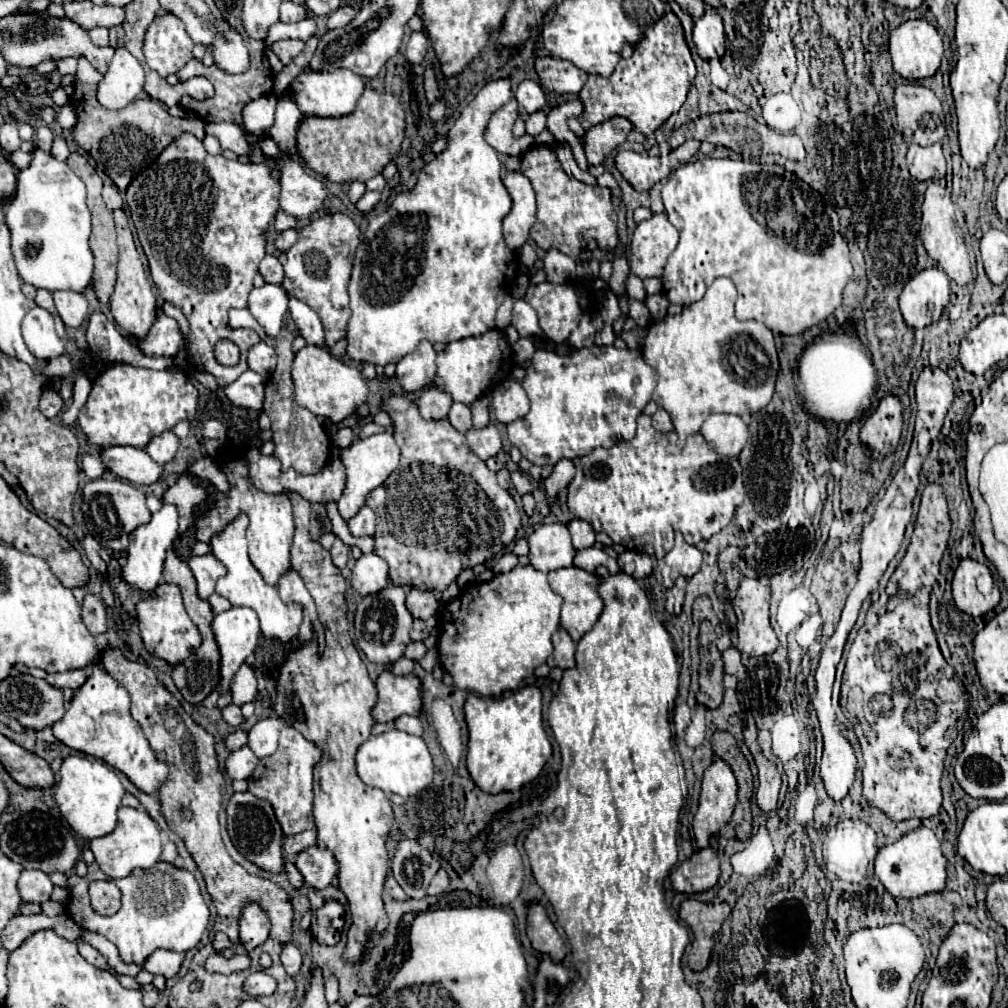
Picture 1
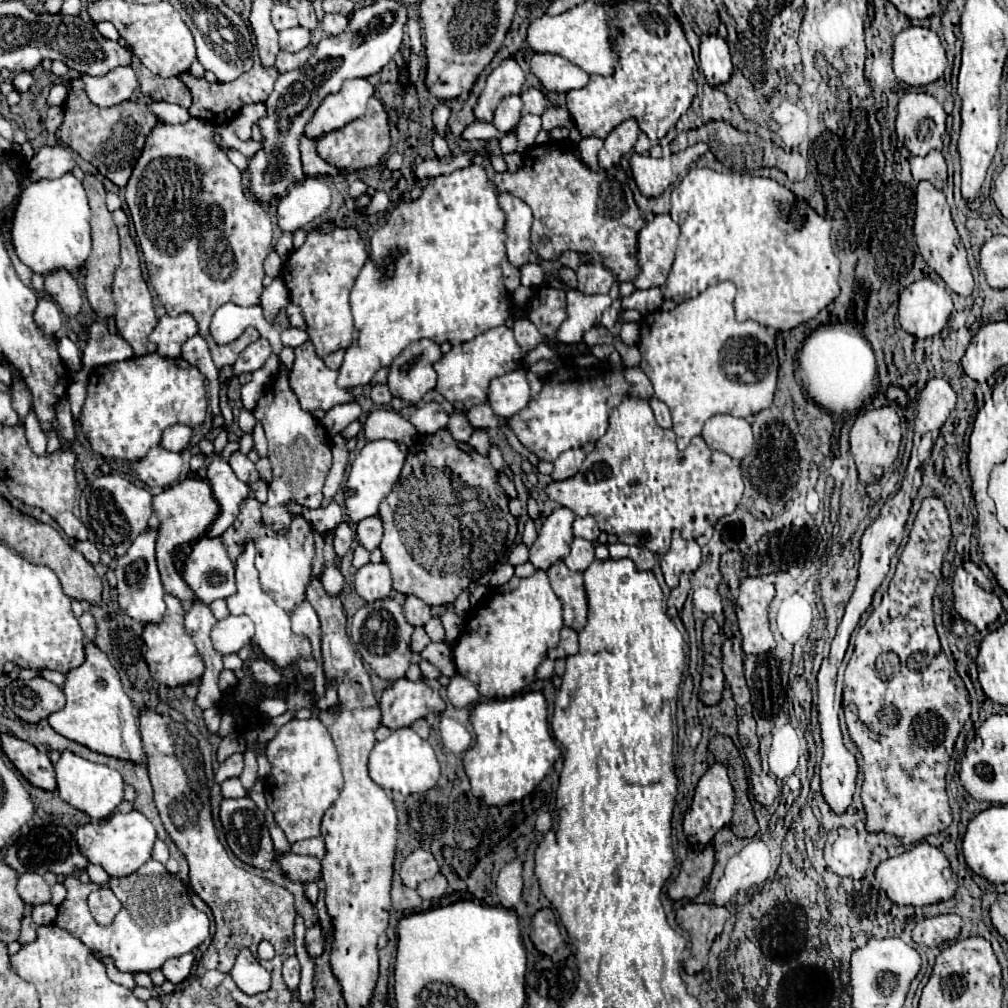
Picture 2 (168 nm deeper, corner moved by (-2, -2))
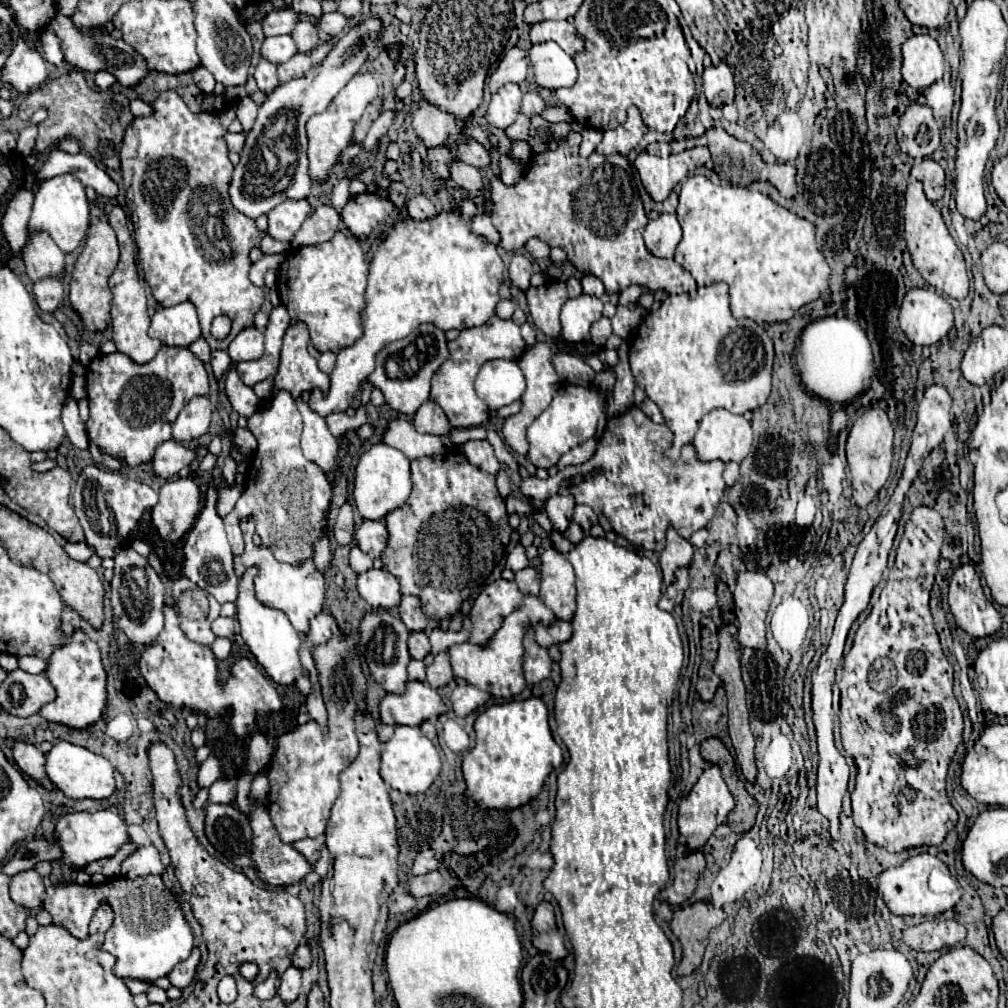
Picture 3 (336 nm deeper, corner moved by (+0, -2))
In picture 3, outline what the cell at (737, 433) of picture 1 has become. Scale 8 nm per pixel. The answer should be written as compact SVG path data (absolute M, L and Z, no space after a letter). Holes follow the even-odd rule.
M716 408L702 418L692 446L704 462L742 462L752 446L750 422L744 416Z

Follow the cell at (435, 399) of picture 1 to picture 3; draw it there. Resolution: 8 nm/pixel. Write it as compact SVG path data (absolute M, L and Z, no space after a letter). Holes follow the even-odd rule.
M428 400L414 414L414 428L422 434L444 436L444 434L450 432L450 422L448 422L444 410L438 404Z

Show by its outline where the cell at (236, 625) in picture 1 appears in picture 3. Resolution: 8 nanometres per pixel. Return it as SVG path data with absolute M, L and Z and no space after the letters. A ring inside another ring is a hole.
M218 616L218 618L212 622L212 632L214 632L216 636L234 638L234 630L236 630L236 626L234 626L234 620L232 620L232 618L222 618L222 616Z

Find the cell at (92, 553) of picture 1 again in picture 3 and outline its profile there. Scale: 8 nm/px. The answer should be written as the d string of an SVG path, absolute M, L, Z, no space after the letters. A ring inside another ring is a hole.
M66 542L64 550L68 552L68 556L70 556L72 560L78 560L78 562L86 562L86 560L92 556L92 550L90 550L90 546L88 546L86 542L76 542L76 544Z

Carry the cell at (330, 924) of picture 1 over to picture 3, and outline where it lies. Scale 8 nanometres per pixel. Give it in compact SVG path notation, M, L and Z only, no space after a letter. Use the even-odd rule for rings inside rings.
M306 944L298 946L298 948L296 948L296 952L294 952L294 956L292 956L292 966L296 966L296 968L304 970L304 968L310 968L310 964L312 964L310 948L308 948Z

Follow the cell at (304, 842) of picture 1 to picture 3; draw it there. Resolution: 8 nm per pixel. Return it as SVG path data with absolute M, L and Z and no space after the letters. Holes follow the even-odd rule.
M304 838L304 840L298 840L292 844L312 866L318 862L320 858L320 846L322 846L322 840L320 838Z

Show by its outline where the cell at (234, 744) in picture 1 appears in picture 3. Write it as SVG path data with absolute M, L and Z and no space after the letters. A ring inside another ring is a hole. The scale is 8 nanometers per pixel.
M210 756L206 762L202 762L198 770L198 786L210 788L220 778L220 762L216 756Z

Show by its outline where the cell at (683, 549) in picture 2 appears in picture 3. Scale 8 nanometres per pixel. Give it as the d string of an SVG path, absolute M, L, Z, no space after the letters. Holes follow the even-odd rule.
M668 528L668 540L666 540L666 548L660 554L660 568L664 574L663 582L669 586L674 582L674 573L682 566L688 566L692 562L694 556L694 548L688 540L684 540L674 528Z

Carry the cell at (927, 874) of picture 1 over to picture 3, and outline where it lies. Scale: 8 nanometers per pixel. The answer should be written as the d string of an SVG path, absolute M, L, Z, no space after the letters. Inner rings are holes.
M926 852L908 858L902 866L884 870L880 874L878 892L884 898L884 904L888 906L888 910L898 916L918 916L918 914L920 916L936 916L936 914L942 914L946 910L954 908L962 896L962 888L960 888L958 880L954 880L950 876L950 870L946 868L946 864ZM932 870L942 870L942 884L930 886Z

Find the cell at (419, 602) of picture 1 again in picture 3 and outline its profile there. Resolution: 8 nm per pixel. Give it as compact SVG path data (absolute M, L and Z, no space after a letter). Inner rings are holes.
M402 596L398 612L400 612L400 620L406 624L406 628L410 632L424 632L426 630L428 618L422 612L418 596Z

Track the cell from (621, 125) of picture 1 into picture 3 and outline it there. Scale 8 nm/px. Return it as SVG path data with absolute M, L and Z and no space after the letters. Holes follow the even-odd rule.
M632 106L632 108L628 108L628 120L622 126L604 132L604 140L596 148L596 152L604 154L604 156L610 156L610 154L626 156L642 140L644 132L646 132L646 126L642 122L640 110L636 106Z

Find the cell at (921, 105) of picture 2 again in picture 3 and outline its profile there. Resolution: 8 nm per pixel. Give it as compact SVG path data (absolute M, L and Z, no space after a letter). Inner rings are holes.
M912 104L900 118L896 132L902 152L910 158L928 158L940 146L940 128L928 106Z

